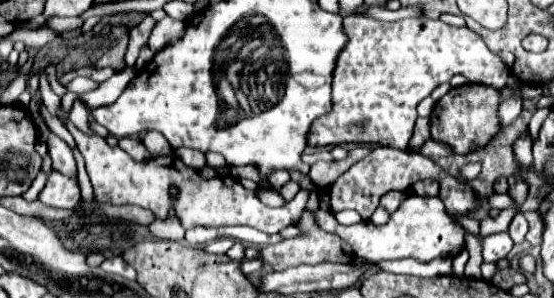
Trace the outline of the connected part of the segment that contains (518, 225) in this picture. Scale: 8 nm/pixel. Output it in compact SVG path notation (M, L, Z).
M518 212L518 214L514 216L510 228L508 228L508 234L510 234L510 238L514 240L514 244L522 244L526 232L528 232L528 222L526 222L526 218L522 216L522 212Z

